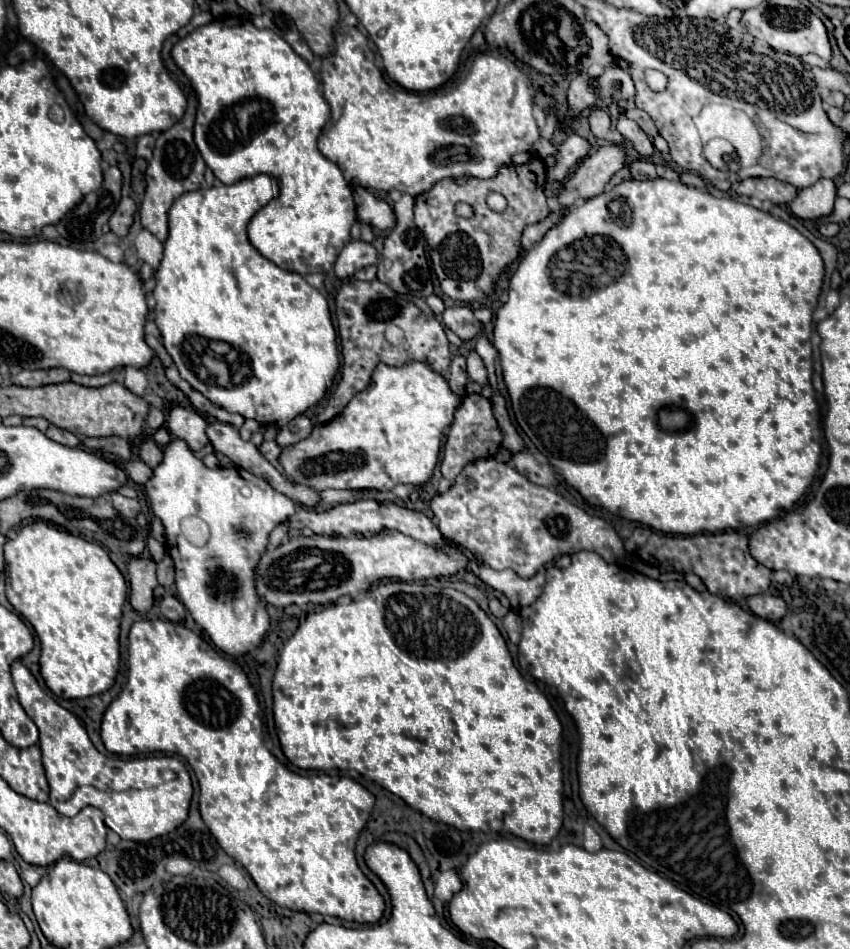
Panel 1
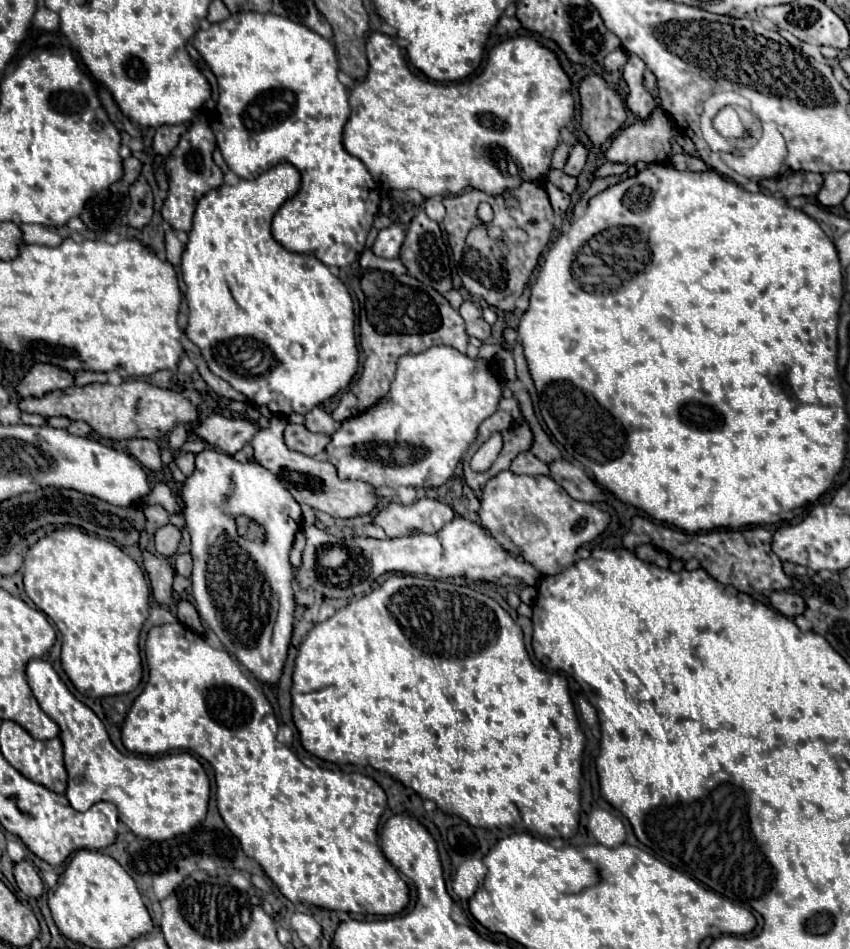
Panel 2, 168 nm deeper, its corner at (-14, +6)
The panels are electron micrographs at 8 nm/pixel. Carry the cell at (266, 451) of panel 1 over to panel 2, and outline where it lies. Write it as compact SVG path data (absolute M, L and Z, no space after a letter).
M287 424L285 428L285 444L287 448L301 452L305 456L317 456L325 450L329 442L327 434L311 434L305 426L299 424Z

